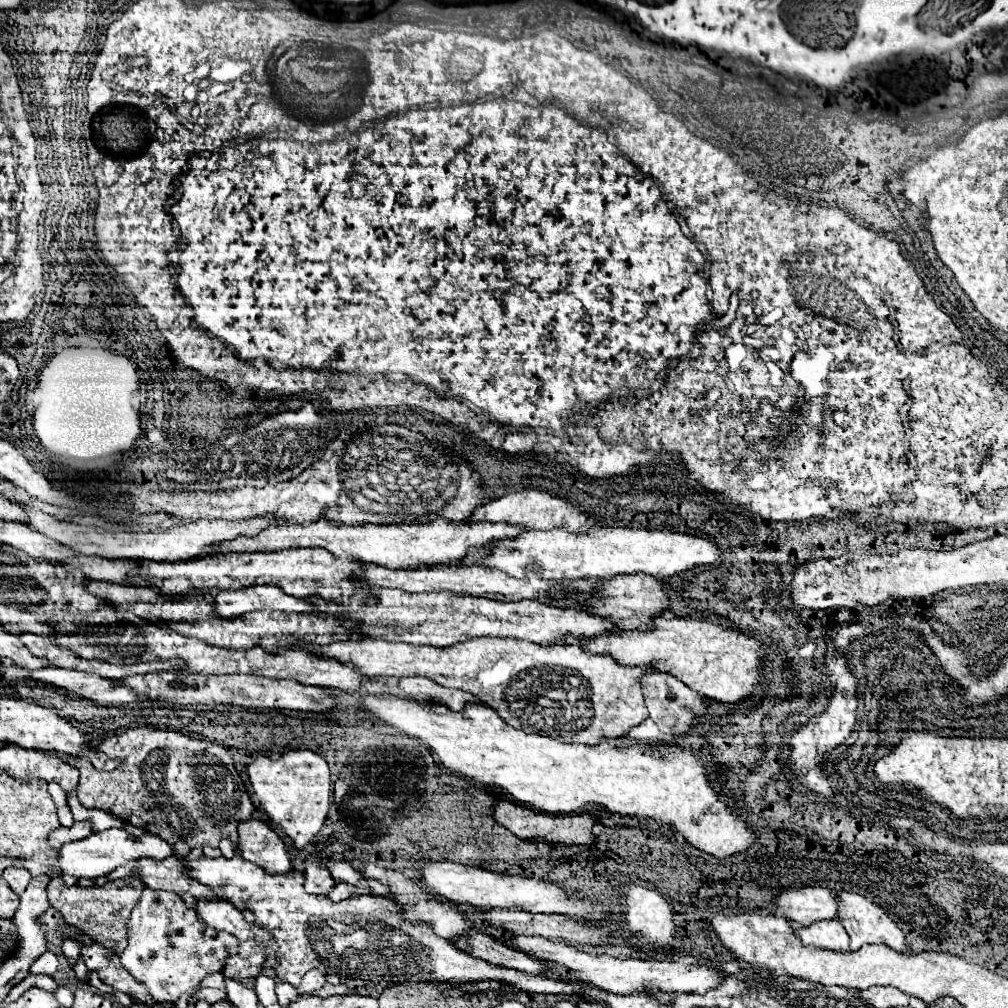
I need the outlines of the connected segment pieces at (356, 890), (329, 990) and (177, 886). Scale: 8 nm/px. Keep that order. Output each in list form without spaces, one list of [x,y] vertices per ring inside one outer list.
[[[341,881],[341,883],[335,883],[335,885],[333,885],[333,889],[329,891],[329,899],[333,899],[333,901],[343,901],[343,899],[359,897],[359,895],[365,895],[365,893],[371,893],[371,891]]]
[[[325,983],[319,991],[315,991],[313,995],[319,995],[319,997],[331,997],[331,995],[347,995],[347,987],[345,985],[331,985],[331,983]]]
[[[139,859],[137,873],[143,879],[143,883],[149,885],[151,889],[173,891],[177,895],[187,893],[191,897],[203,899],[215,897],[211,887],[197,883],[197,879],[189,879],[185,867],[177,867],[177,859],[163,859],[161,863],[157,863],[157,859]]]

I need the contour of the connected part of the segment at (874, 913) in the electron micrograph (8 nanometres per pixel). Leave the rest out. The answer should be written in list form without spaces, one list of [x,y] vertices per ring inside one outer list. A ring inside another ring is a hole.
[[[835,891],[839,897],[841,923],[851,937],[851,951],[861,949],[863,945],[883,943],[895,951],[911,953],[903,931],[893,919],[889,919],[881,907],[871,903],[859,893],[853,891]]]

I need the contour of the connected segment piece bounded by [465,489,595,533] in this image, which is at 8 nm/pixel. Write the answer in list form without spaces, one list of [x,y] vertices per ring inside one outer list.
[[[519,491],[519,493],[507,493],[499,499],[493,499],[489,503],[483,503],[481,507],[477,507],[471,517],[465,523],[481,523],[481,521],[489,521],[489,523],[509,523],[513,527],[521,527],[521,529],[549,529],[549,527],[565,527],[567,531],[589,531],[595,523],[593,519],[589,519],[585,513],[581,513],[579,509],[575,509],[571,503],[563,501],[561,497],[549,495],[545,491]]]

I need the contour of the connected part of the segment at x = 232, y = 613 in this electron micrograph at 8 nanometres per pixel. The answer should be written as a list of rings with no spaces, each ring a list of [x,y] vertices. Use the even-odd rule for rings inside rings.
[[[243,587],[237,591],[221,591],[213,597],[215,615],[221,619],[241,617],[257,609],[277,609],[285,613],[309,613],[311,607],[301,601],[285,595],[277,587]]]

